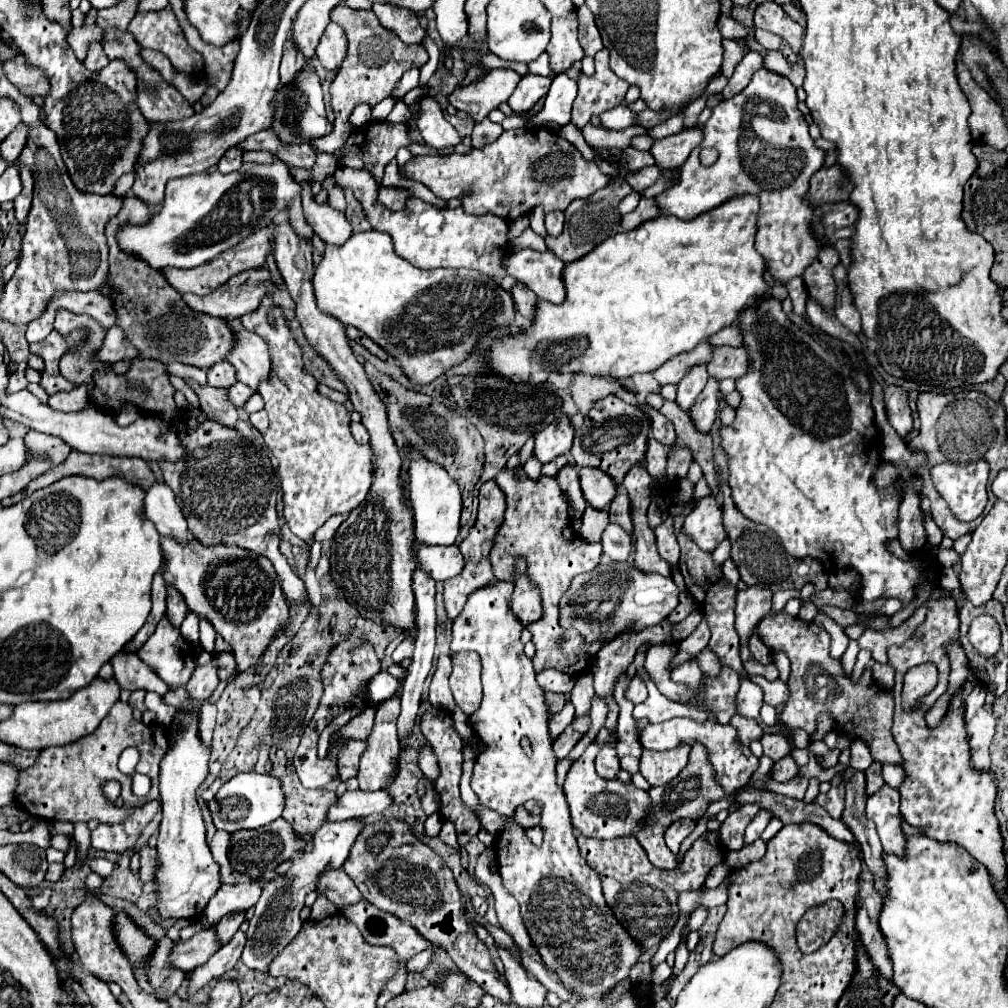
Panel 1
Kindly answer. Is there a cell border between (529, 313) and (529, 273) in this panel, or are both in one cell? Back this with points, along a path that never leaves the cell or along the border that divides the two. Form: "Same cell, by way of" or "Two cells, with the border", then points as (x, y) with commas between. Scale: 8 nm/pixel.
Two cells, with the border (517, 281), (522, 282), (525, 286), (527, 286), (527, 288), (530, 288), (540, 298), (540, 300)

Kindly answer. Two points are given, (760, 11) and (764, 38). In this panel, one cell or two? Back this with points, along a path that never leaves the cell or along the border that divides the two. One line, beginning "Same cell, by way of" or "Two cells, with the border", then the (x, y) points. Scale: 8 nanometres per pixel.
Two cells, with the border (755, 27), (776, 34), (777, 36), (780, 36), (783, 40), (785, 40), (787, 44), (789, 44), (789, 46), (796, 53), (800, 53)

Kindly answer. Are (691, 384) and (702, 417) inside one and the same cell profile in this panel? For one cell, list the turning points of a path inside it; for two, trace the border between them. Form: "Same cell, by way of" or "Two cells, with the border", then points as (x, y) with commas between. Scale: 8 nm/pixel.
Two cells, with the border (691, 416), (692, 407), (695, 405), (696, 399), (701, 395), (703, 384), (706, 381), (708, 381), (710, 376)

